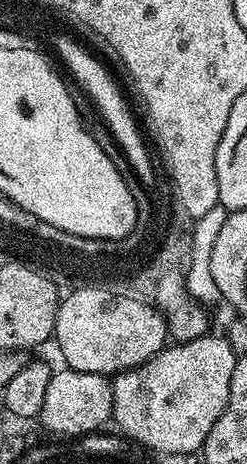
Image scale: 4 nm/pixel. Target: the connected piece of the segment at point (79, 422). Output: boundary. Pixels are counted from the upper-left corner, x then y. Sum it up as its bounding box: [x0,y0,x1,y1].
[39,366,112,438]

